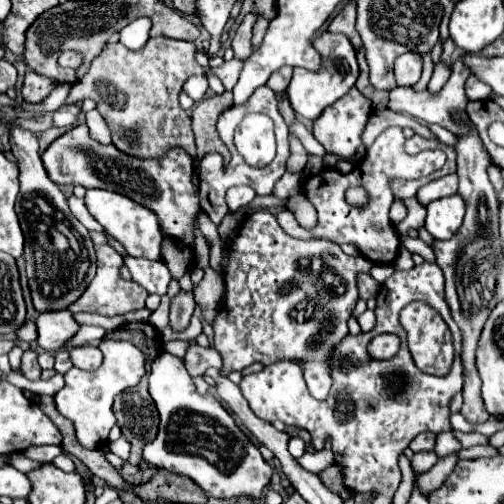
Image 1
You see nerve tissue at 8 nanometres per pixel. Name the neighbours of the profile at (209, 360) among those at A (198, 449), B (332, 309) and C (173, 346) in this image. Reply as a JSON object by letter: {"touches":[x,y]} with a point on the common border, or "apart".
{"A":{"touches":[186,369]},"B":{"touches":[219,355]},"C":{"touches":[186,349]}}

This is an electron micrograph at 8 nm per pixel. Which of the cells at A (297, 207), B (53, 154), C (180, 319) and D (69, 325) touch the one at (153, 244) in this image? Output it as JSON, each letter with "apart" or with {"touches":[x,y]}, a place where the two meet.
{"A":"apart","B":{"touches":[132,200]},"C":"apart","D":"apart"}

